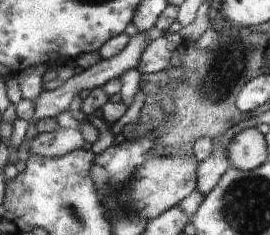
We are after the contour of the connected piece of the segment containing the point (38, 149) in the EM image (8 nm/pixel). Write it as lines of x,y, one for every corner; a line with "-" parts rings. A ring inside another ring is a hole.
60,127
56,132
41,132
35,135
29,145
29,151
30,154
46,158
58,158
81,147
83,142
79,130

